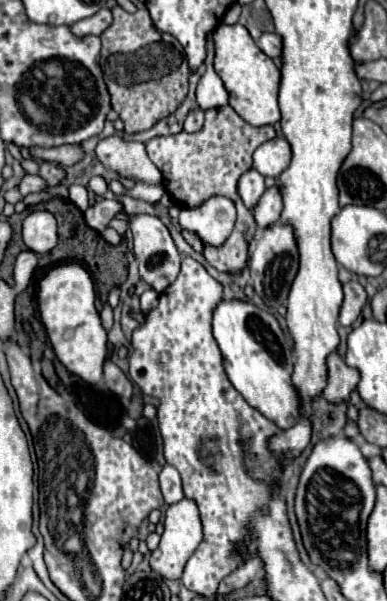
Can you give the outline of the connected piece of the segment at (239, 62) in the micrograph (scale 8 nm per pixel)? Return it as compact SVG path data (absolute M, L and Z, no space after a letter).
M220 23L214 29L214 69L218 77L224 81L230 93L230 107L252 125L274 125L280 121L278 109L278 85L280 85L280 69L274 61L258 49L248 29L240 23L226 25Z

